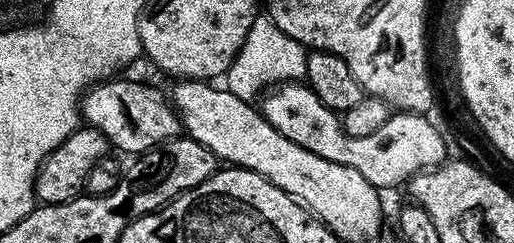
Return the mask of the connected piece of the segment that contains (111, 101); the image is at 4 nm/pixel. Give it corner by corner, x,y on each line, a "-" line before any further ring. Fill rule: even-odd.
133,79
102,81
86,90
79,108
84,122
99,129
114,148
126,151
132,157
140,157
158,143
166,143
182,134
181,119
165,95
157,87
136,83

